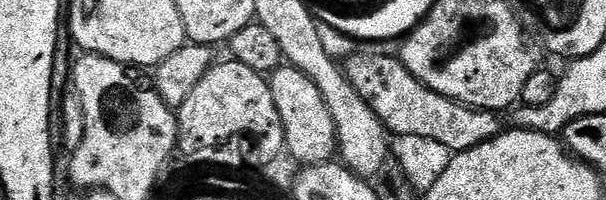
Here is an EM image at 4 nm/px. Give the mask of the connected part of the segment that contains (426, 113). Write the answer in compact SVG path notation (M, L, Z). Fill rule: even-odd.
M398 55L391 56L351 56L345 63L347 80L353 82L353 90L365 98L369 110L387 128L392 137L412 135L441 142L452 154L464 152L473 146L481 146L499 135L500 117L483 108L470 108L468 104L458 104L455 100L429 90L404 66Z

